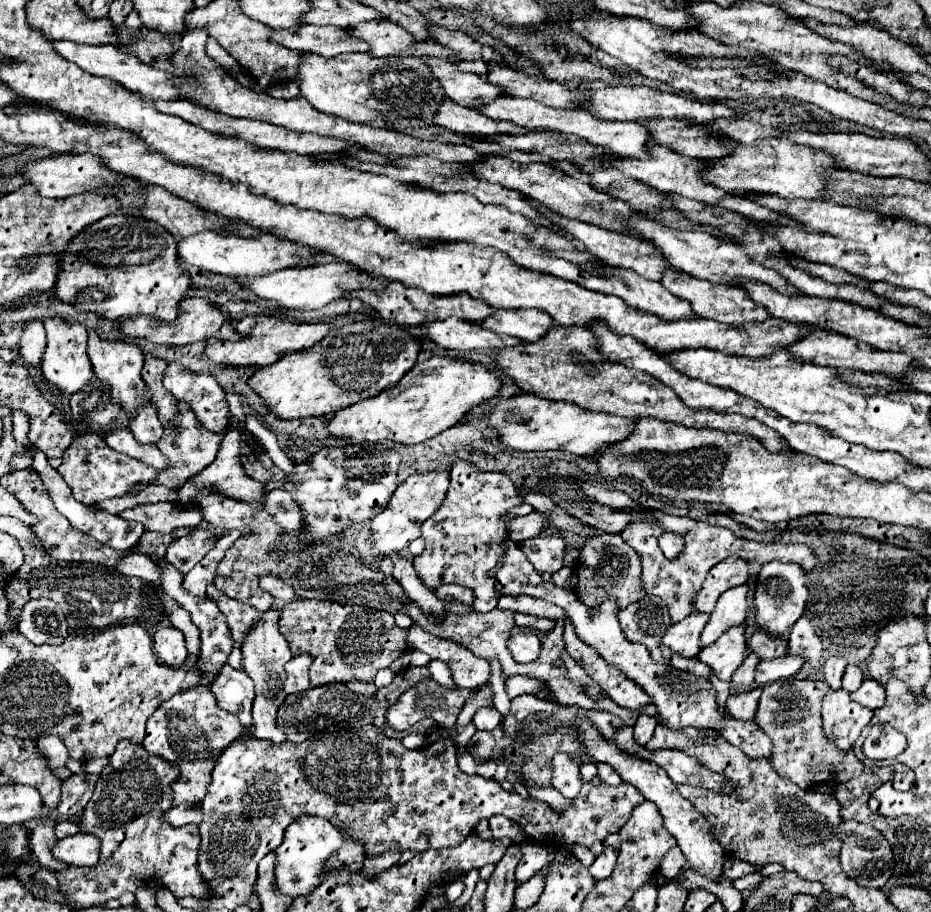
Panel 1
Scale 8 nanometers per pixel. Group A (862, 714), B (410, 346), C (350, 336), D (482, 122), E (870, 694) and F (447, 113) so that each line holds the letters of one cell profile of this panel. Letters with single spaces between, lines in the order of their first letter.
A
B C
D F
E

